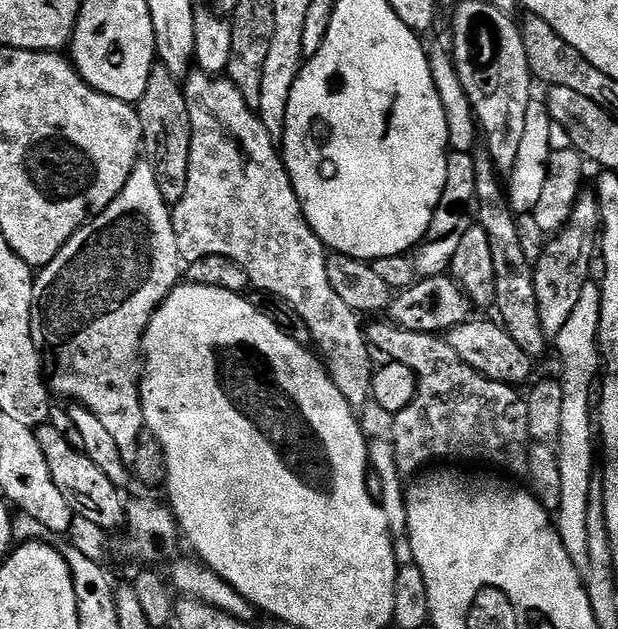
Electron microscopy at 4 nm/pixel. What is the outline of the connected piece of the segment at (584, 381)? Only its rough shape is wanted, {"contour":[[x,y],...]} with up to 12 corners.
{"contour":[[587,283],[556,338],[564,412],[556,528],[586,567],[596,466],[590,388],[602,291]]}

